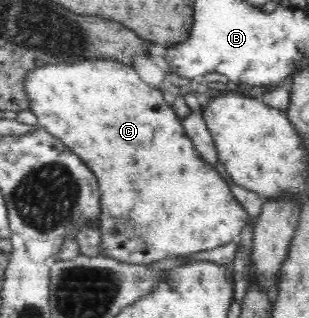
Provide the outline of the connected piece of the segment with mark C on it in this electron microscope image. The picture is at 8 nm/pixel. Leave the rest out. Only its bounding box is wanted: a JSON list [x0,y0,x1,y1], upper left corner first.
[29,61,249,265]

